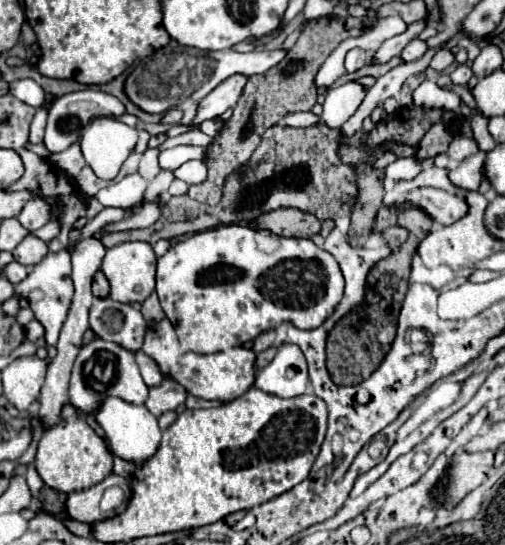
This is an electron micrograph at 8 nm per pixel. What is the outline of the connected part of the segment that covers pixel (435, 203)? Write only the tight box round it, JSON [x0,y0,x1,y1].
[395,188,469,224]

